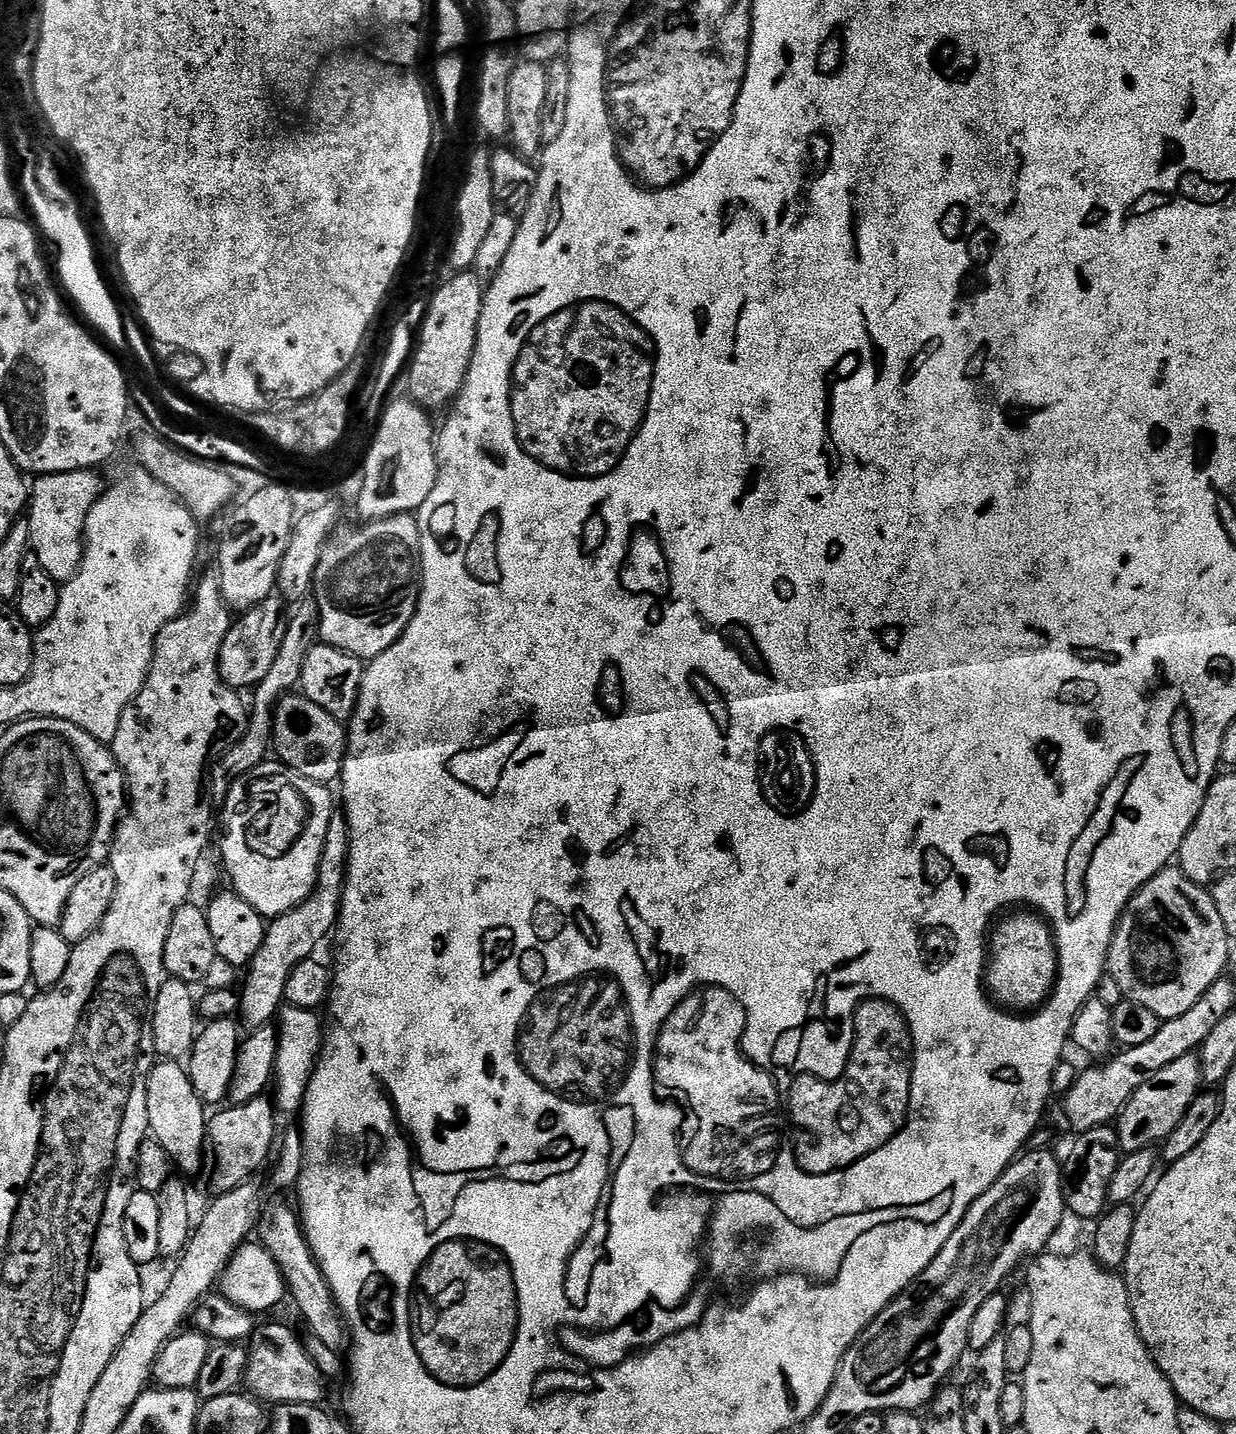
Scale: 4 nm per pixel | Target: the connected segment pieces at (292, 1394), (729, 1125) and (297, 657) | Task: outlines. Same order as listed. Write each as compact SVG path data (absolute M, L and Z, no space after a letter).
M261 1323L250 1337L250 1355L246 1384L251 1395L269 1405L277 1404L315 1404L321 1403L324 1396L326 1377L306 1354L304 1341L295 1336L284 1324Z
M705 986L690 993L676 1007L656 1039L654 1075L657 1085L661 1089L673 1088L681 1092L696 1115L696 1129L682 1148L684 1165L711 1180L739 1182L766 1174L776 1165L778 1149L781 1147L779 1124L782 1092L776 1089L771 1071L760 1068L744 1055L740 1039L744 1036L745 1026L746 1010L742 1002L738 1002L738 998L726 990Z
M307 598L300 603L293 603L287 613L287 619L285 638L282 639L278 656L274 658L274 664L267 671L266 678L262 678L260 684L256 685L251 693L253 696L252 704L250 700L246 734L227 751L228 759L235 764L239 776L244 776L269 759L272 747L272 715L276 712L276 705L282 697L289 695L299 685L302 678L302 666L306 666L306 654L310 654L310 650L318 642L320 611L315 599Z

